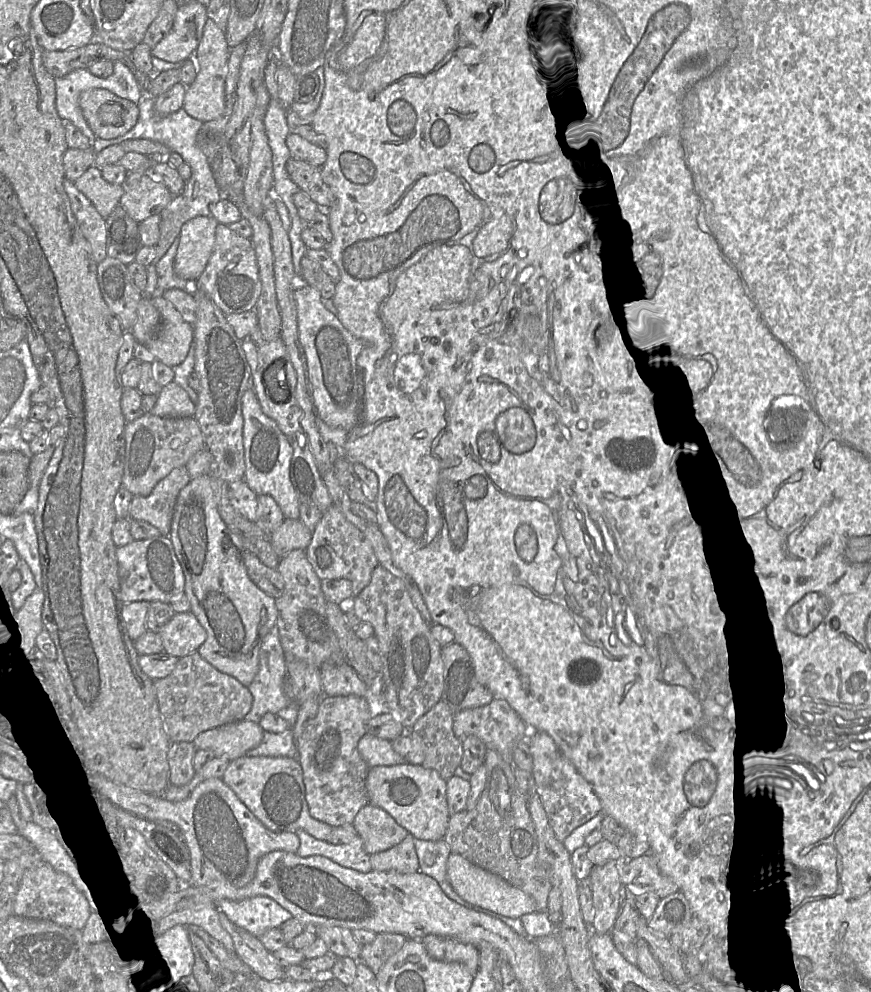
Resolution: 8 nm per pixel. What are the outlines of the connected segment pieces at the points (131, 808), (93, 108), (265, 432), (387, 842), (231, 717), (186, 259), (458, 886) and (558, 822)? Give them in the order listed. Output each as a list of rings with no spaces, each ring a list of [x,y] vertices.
[[[222,778],[202,780],[191,795],[181,802],[170,802],[163,796],[117,787],[98,779],[95,779],[95,786],[100,795],[112,807],[151,822],[169,821],[179,828],[190,853],[191,879],[187,883],[190,886],[203,886],[213,881],[219,881],[227,886],[242,888],[255,877],[258,862],[263,856],[273,851],[297,853],[300,845],[299,838],[295,833],[276,833],[266,828],[223,782]]]
[[[106,89],[83,91],[79,106],[94,135],[105,140],[126,134],[139,119],[138,104]]]
[[[253,388],[242,396],[244,481],[259,495],[270,495],[277,502],[286,519],[299,519],[299,498],[290,480],[293,447],[274,420],[262,410]]]
[[[370,803],[359,810],[352,825],[369,855],[396,846],[409,834],[389,813]]]
[[[198,652],[179,658],[170,675],[154,681],[154,688],[171,743],[193,743],[204,731],[244,720],[253,703],[252,694],[246,686],[218,671]]]
[[[197,216],[182,226],[174,261],[177,276],[191,283],[198,280],[211,257],[218,224],[212,216]]]
[[[452,852],[449,855],[447,877],[454,891],[471,905],[511,919],[537,911],[536,903],[529,895],[510,885],[501,877],[473,864],[460,854]]]
[[[531,731],[527,739],[532,757],[532,777],[537,794],[558,841],[563,842],[572,831],[602,813],[602,806],[592,786],[563,755],[555,741],[543,731]]]

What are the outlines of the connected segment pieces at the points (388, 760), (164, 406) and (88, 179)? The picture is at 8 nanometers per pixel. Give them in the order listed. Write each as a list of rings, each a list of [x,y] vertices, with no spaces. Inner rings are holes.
[[[365,734],[358,742],[358,751],[368,766],[393,766],[407,764],[398,753],[394,751],[391,741]]]
[[[172,381],[161,388],[157,402],[150,413],[160,417],[191,418],[194,417],[195,410],[196,405],[188,393]]]
[[[96,166],[87,169],[74,184],[92,202],[104,219],[120,204],[125,192],[122,185],[107,182],[102,176],[101,168]]]

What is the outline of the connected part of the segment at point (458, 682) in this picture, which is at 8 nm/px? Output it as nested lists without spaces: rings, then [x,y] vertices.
[[[456,642],[443,646],[441,657],[444,663],[444,688],[441,700],[453,714],[484,706],[493,700],[493,694],[477,680],[470,656],[463,646]]]

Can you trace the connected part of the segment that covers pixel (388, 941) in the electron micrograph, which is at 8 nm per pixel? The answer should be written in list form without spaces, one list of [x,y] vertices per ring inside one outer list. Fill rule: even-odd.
[[[377,934],[371,943],[363,946],[359,962],[364,963],[374,973],[377,973],[388,959],[403,947],[407,939],[402,934]]]

